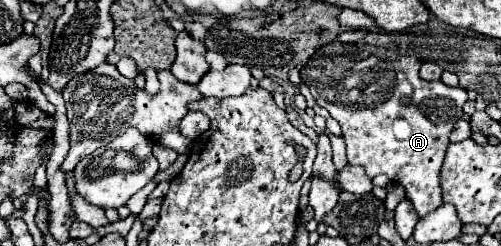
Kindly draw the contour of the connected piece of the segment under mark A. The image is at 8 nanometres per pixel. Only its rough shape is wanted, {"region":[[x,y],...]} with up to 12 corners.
{"region":[[323,45],[301,69],[351,165],[419,217],[467,91],[385,47]]}

